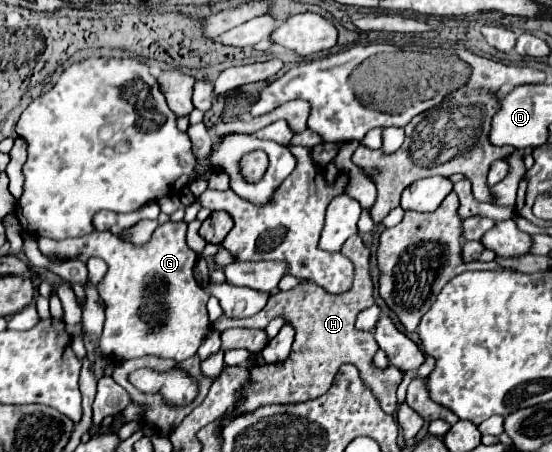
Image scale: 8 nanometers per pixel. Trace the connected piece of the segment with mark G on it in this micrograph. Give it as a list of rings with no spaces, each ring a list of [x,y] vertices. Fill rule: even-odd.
[[[167,221],[159,225],[151,239],[143,245],[133,245],[111,233],[93,231],[80,238],[54,241],[46,237],[38,240],[43,254],[55,255],[59,260],[80,259],[86,263],[90,257],[103,259],[109,265],[105,279],[97,285],[105,307],[105,323],[99,340],[103,355],[111,361],[125,361],[143,355],[155,355],[173,359],[177,363],[193,357],[207,333],[207,301],[209,295],[193,277],[193,265],[197,253],[193,253],[185,243],[187,223]],[[157,297],[157,307],[161,313],[151,319],[151,301]]]

